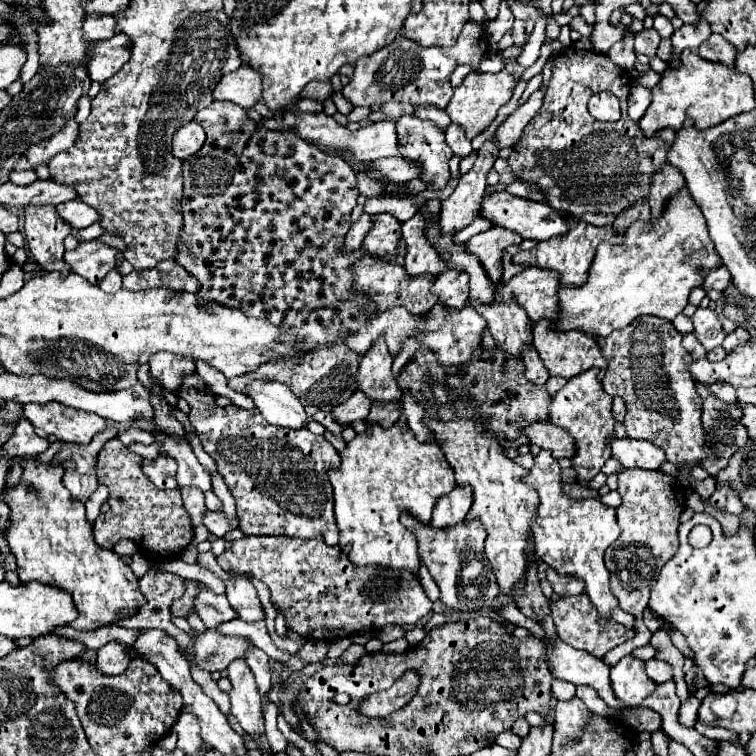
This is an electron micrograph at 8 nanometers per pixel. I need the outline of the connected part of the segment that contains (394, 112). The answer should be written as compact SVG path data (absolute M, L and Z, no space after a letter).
M383 103L381 111L387 115L387 119L397 121L401 115L413 113L413 105L403 105L403 103Z

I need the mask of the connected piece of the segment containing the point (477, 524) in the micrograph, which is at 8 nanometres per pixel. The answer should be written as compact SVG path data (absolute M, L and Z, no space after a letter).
M401 513L401 521L419 539L419 557L425 561L429 573L433 575L441 591L441 603L459 611L467 611L471 615L487 613L499 593L499 587L495 575L491 573L491 565L483 553L485 529L481 521L479 519L473 519L471 523L461 521L447 529L425 525L415 517L411 517L409 513Z

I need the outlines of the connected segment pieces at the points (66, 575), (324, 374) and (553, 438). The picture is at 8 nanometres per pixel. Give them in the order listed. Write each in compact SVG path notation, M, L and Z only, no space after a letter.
M27 455L17 459L23 467L23 475L13 489L7 489L5 503L11 509L7 541L17 557L21 581L39 581L69 591L79 611L71 627L79 631L93 631L115 619L135 615L143 601L137 577L119 555L95 543L93 523L85 517L85 505L75 501L63 485L63 473L73 469L73 463L41 463L39 457Z
M335 345L335 347L319 347L303 357L275 359L275 361L263 363L263 365L259 365L257 371L229 379L228 384L231 389L239 391L239 393L247 393L247 387L256 377L271 377L271 379L283 381L287 387L291 387L299 399L311 397L311 399L307 399L307 401L313 401L311 405L315 405L321 411L331 411L333 407L341 405L355 393L357 369L359 369L359 355L355 351L351 351L347 345Z
M535 423L527 429L523 429L523 433L529 437L531 443L539 445L541 449L547 449L547 451L553 451L553 457L555 459L571 459L575 455L575 445L573 445L573 437L553 425L553 423Z

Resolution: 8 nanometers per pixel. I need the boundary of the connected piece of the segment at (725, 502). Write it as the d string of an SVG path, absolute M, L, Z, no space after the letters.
M727 481L717 483L717 489L711 495L709 503L721 511L729 511L735 515L741 515L741 511L743 511L743 503L739 501L739 493Z

